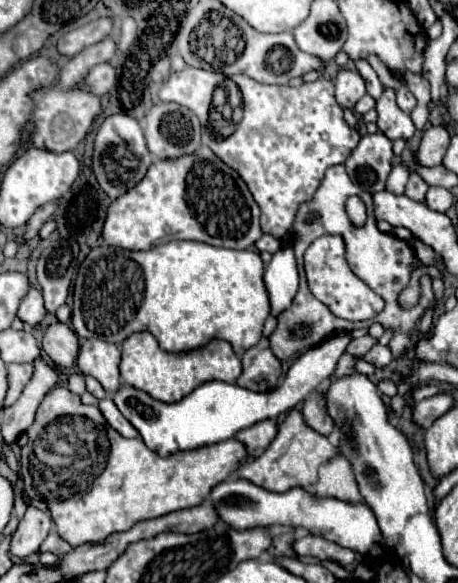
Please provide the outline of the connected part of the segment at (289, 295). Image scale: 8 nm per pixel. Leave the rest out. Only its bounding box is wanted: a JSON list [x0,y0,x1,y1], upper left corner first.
[264,244,298,316]

